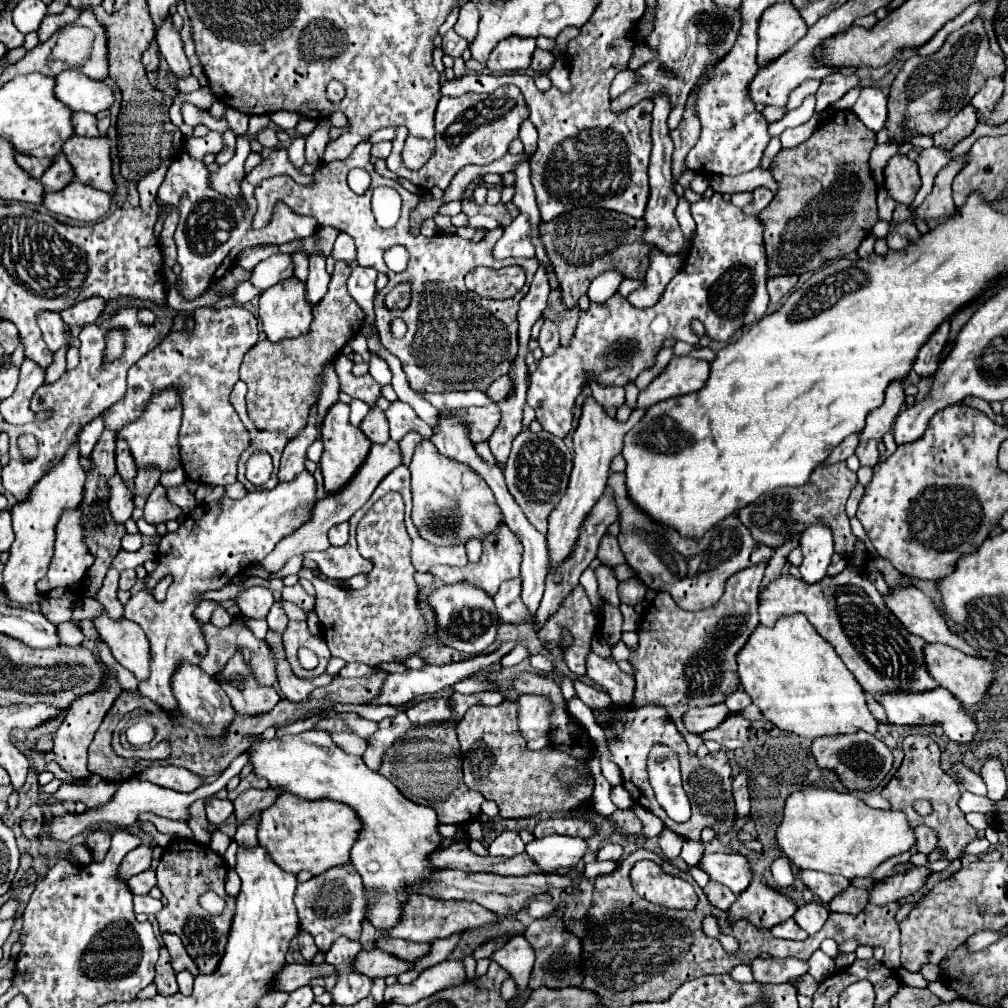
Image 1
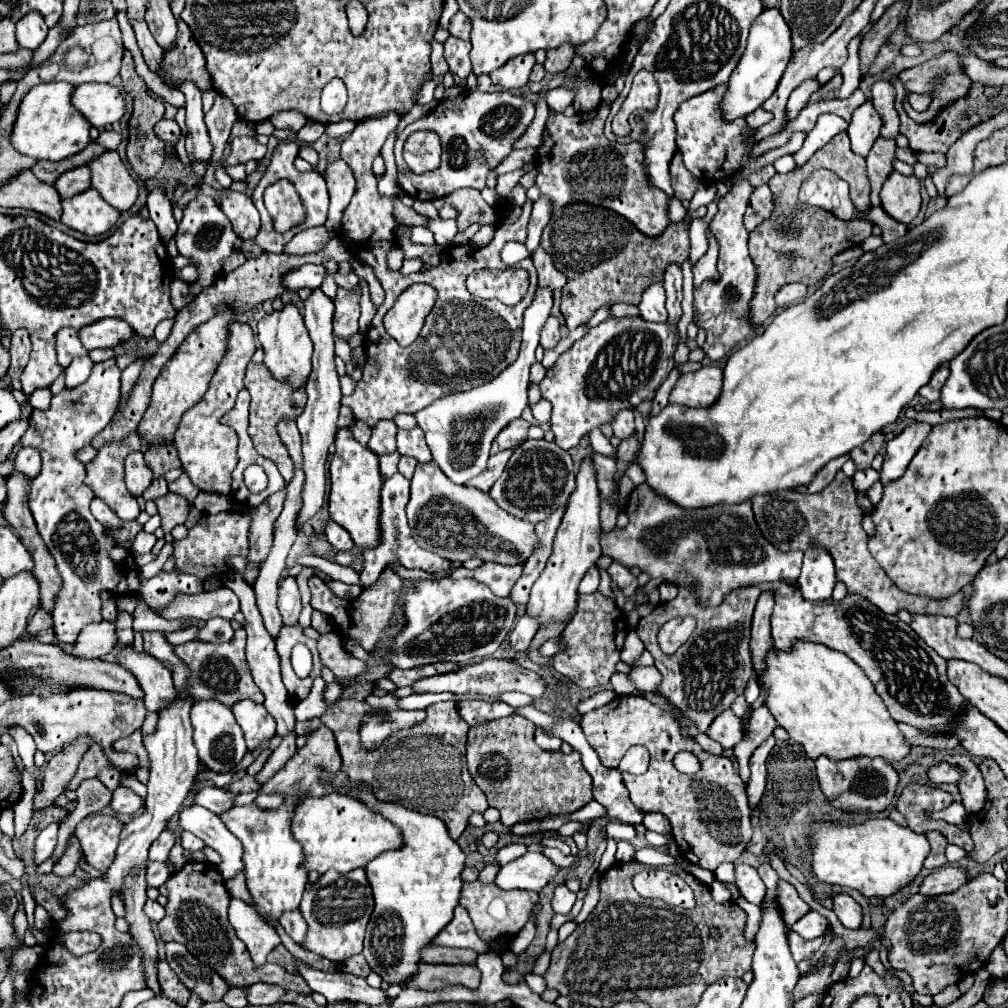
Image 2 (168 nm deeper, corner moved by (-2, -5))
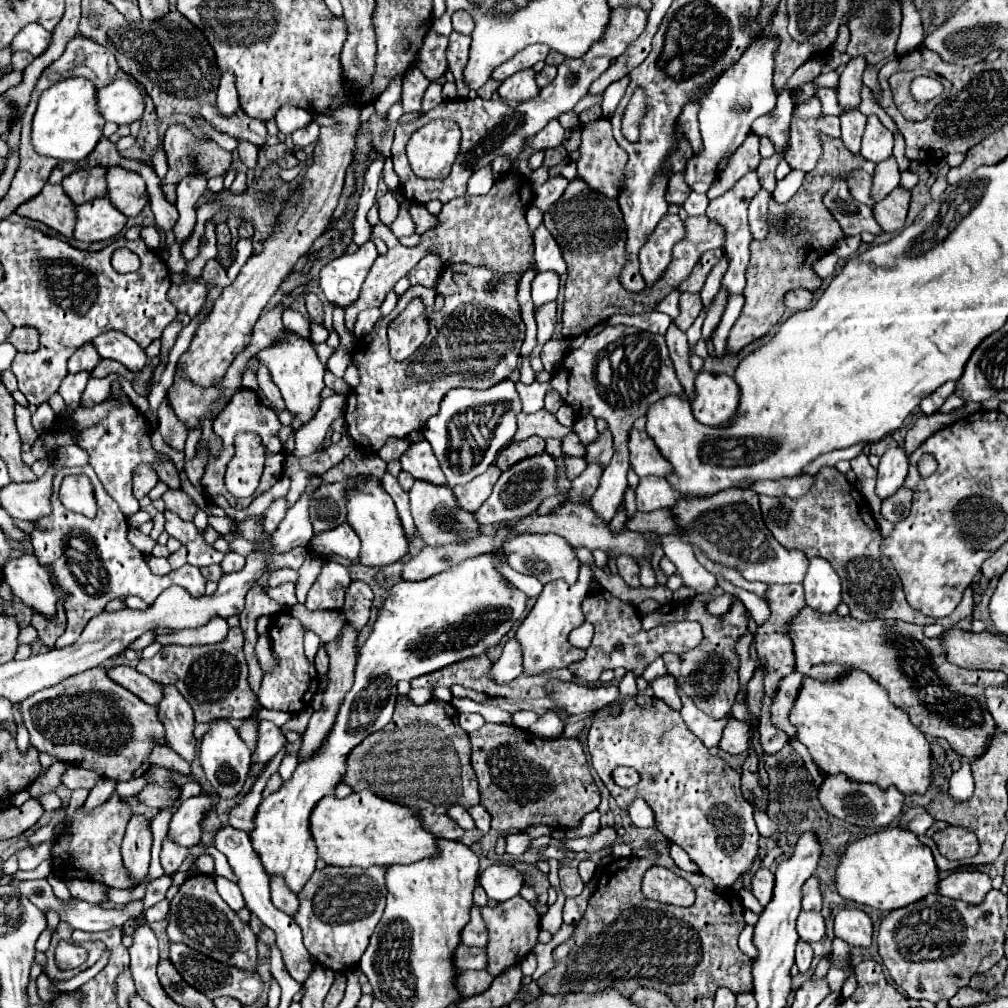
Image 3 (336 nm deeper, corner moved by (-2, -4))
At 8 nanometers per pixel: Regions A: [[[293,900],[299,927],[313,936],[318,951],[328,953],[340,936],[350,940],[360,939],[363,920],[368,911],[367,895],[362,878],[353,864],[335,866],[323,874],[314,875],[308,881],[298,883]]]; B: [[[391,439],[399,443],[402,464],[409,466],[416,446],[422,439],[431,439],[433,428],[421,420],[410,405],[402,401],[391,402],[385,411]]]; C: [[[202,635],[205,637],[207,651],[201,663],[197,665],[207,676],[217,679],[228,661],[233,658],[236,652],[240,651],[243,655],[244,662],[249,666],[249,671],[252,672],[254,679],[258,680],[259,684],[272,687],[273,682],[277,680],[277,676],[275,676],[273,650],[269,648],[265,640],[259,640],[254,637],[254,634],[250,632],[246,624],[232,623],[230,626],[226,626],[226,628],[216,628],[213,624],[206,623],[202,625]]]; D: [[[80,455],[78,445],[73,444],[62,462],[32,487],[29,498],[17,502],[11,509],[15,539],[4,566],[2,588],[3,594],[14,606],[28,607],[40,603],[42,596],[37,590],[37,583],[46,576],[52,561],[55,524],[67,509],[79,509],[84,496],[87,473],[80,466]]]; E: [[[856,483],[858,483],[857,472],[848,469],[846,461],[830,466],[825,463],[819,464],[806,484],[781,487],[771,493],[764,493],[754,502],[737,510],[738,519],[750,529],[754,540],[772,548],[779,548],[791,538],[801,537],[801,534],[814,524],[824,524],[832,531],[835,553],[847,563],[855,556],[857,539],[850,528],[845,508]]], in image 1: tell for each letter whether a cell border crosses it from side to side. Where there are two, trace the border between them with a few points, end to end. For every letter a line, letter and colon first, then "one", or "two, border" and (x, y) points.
A: one
B: two, border (423, 438), (416, 431), (409, 431), (398, 442)
C: one
D: one
E: one

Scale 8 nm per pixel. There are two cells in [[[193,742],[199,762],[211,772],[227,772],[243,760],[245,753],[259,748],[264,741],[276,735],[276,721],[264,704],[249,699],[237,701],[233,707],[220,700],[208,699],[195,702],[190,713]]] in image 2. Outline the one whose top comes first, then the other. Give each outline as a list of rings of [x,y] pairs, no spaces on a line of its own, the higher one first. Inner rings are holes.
[[[208,699],[195,702],[191,709],[190,720],[199,762],[205,764],[207,770],[211,772],[233,770],[249,751],[242,728],[236,722],[232,708],[224,705],[220,700]]]
[[[249,699],[237,701],[232,708],[236,722],[242,728],[249,751],[259,748],[264,741],[276,735],[276,721],[264,704]]]

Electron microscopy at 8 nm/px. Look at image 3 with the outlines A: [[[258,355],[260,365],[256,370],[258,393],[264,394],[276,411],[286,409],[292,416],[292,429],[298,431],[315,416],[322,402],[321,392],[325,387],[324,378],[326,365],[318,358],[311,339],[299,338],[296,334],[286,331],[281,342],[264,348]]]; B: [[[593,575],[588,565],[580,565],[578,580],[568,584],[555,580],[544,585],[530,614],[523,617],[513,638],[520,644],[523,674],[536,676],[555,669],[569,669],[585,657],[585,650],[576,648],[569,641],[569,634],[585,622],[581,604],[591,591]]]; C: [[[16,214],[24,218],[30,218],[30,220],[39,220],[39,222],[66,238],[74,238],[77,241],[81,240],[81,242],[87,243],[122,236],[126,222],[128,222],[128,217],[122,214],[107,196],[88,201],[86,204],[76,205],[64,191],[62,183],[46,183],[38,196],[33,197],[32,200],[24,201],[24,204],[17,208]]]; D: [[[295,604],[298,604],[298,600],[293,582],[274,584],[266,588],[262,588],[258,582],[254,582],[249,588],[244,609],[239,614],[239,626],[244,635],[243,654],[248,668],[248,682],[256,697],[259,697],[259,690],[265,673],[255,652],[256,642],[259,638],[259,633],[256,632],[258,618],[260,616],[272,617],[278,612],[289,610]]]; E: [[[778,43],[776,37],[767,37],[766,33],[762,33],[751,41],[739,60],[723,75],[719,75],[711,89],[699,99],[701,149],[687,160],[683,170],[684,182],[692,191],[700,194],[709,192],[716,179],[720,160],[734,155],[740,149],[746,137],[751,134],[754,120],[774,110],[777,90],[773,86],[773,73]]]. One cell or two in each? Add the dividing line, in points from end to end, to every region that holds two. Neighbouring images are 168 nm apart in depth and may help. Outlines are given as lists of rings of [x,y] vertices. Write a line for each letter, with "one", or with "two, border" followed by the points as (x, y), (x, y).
A: two, border (260, 363), (267, 368), (272, 382), (279, 390), (285, 408)
B: one
C: two, border (77, 205), (75, 207), (76, 221), (72, 229), (73, 237)
D: two, border (265, 588), (265, 592), (280, 603), (284, 609)
E: one

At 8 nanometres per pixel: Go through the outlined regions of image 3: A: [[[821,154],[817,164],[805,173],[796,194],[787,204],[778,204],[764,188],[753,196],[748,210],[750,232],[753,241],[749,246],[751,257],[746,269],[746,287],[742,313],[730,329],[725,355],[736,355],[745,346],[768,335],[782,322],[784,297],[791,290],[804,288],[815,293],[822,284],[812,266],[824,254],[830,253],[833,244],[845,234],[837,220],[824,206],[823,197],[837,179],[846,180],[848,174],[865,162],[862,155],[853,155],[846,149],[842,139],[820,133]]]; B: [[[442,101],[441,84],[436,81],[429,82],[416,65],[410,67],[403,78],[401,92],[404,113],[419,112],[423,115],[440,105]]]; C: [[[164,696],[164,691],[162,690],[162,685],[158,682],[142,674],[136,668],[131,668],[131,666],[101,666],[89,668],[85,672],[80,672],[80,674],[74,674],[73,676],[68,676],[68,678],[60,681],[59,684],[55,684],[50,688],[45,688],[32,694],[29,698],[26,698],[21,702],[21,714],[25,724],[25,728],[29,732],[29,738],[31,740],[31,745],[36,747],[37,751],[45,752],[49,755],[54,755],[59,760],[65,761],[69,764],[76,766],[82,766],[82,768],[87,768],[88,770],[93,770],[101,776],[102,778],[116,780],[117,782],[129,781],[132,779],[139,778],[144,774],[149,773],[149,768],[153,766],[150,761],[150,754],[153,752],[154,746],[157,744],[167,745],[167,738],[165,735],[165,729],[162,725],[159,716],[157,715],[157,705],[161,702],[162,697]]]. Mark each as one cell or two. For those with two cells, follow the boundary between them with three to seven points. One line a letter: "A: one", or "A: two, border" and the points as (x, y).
A: two, border (771, 198), (768, 201), (767, 207), (766, 222), (768, 233), (763, 239), (753, 239)
B: two, border (431, 83), (425, 89), (419, 111)
C: two, border (108, 666), (107, 674), (112, 679), (150, 705), (156, 707)

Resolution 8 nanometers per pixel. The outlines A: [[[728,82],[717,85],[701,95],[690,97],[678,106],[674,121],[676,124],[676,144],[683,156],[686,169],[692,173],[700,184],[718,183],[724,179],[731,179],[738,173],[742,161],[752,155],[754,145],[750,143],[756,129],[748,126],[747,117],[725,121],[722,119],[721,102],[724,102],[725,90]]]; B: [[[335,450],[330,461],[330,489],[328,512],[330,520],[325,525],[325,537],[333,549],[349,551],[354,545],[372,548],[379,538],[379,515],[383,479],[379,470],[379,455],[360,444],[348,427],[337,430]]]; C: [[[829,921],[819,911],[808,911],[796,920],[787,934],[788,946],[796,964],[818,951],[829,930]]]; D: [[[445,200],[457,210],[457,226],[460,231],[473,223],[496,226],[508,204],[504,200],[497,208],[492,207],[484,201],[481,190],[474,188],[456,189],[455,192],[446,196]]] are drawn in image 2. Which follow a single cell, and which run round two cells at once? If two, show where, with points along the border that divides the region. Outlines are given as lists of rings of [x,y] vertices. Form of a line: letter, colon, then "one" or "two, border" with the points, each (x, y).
A: one
B: two, border (330, 520), (334, 520), (339, 524), (349, 534), (355, 544)
C: two, border (790, 929), (806, 939), (823, 936)
D: one

